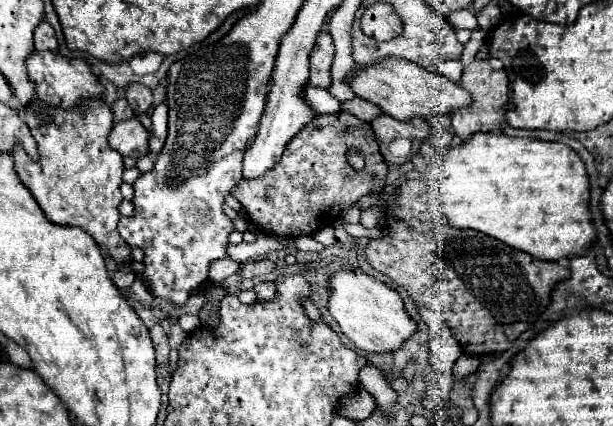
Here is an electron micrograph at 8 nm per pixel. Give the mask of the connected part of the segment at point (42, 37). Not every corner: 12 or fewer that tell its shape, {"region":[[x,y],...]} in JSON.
{"region":[[47,21],[35,29],[35,49],[55,51],[57,37]]}

